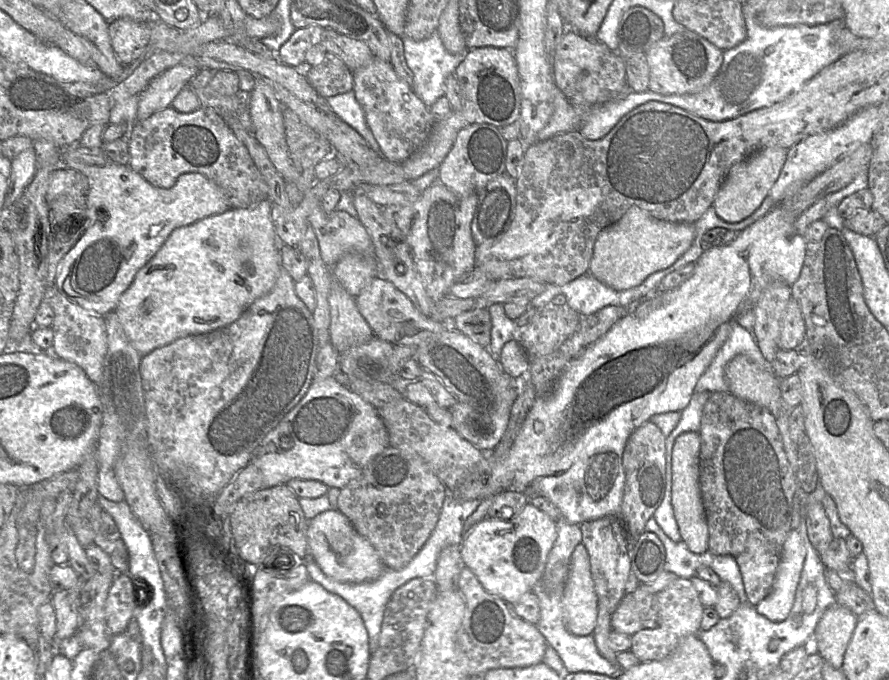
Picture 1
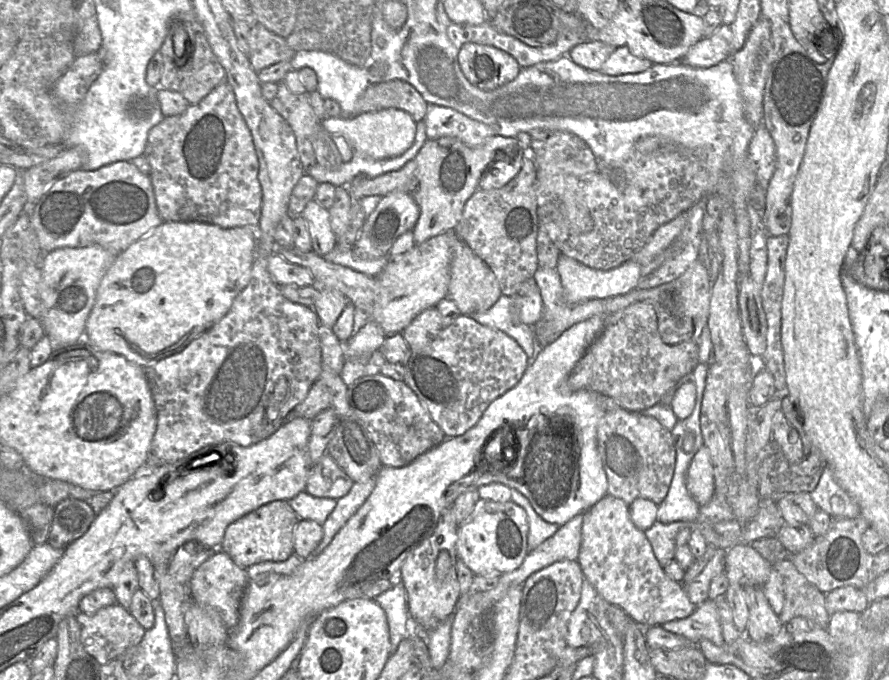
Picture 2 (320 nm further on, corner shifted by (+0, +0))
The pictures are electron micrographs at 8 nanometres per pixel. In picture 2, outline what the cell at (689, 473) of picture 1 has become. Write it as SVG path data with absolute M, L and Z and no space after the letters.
M702 445L693 456L686 472L686 486L700 505L709 503L715 493L713 466L707 447Z

